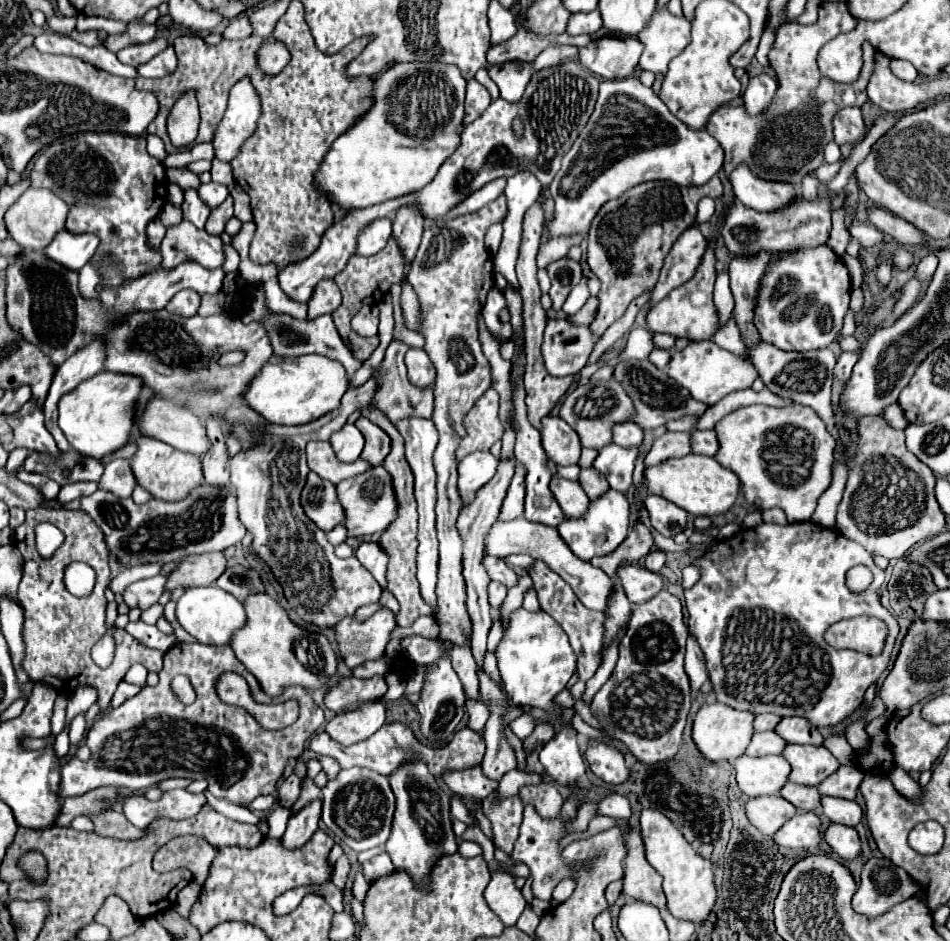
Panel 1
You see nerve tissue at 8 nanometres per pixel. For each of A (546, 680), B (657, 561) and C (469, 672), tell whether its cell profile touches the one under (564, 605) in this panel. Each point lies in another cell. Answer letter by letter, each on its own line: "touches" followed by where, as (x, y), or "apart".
A: touches (565, 633)
B: apart
C: apart

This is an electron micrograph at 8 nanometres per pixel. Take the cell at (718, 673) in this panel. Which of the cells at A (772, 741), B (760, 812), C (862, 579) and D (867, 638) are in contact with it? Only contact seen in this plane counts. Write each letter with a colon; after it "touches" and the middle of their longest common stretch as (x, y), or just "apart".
A: apart
B: apart
C: touches (866, 587)
D: touches (853, 648)

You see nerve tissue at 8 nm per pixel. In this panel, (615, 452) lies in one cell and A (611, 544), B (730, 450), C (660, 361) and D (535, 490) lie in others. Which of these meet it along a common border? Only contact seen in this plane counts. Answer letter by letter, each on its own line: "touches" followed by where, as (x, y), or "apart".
A: touches (618, 490)
B: apart
C: apart
D: apart

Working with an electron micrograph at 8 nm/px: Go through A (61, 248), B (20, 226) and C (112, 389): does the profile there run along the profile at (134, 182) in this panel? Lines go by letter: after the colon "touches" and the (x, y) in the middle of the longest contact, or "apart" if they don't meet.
A: touches (84, 233)
B: touches (59, 197)
C: apart

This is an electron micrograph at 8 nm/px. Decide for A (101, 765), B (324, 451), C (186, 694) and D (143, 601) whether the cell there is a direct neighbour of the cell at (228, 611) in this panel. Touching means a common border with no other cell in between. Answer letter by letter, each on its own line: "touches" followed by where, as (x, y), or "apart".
A: touches (211, 645)
B: apart
C: apart
D: apart

